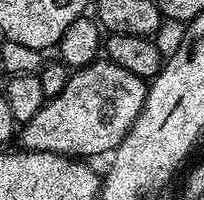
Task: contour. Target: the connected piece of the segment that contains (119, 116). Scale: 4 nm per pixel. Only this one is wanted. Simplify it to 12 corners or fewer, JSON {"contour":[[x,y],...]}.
{"contour":[[105,57],[21,128],[27,151],[113,153],[147,80]]}

